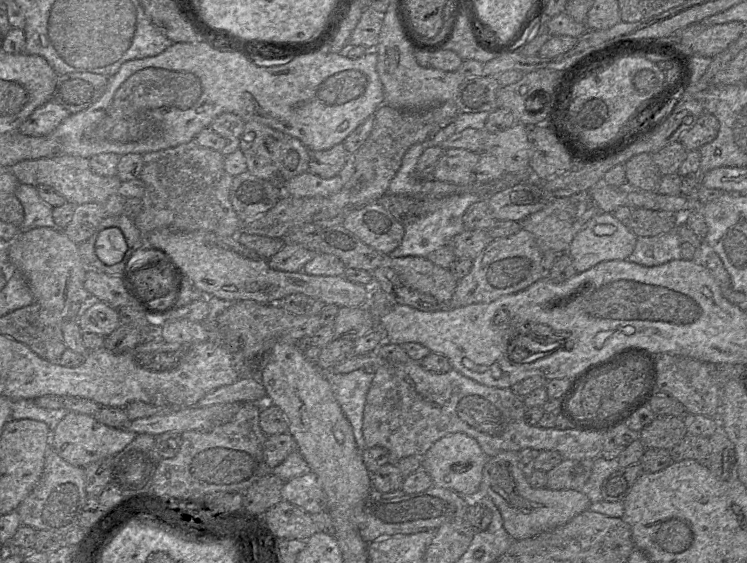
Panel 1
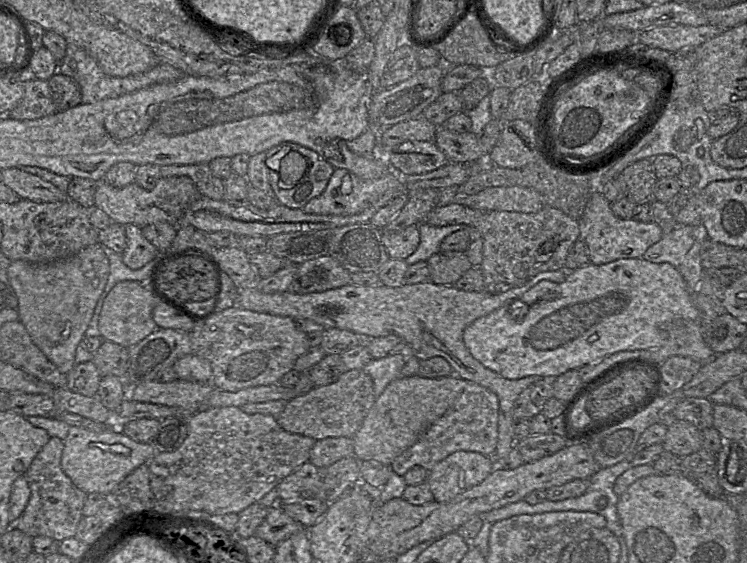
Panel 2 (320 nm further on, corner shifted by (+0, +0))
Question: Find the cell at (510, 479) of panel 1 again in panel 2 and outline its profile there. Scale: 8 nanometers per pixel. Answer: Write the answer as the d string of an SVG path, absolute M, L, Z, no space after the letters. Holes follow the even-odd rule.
M562 270L540 272L523 285L499 294L486 291L467 292L454 285L435 284L425 281L388 287L382 284L359 286L350 283L340 288L297 294L293 291L266 294L255 285L239 289L235 306L246 310L267 313L292 319L310 319L325 329L339 328L355 332L365 339L388 335L397 335L411 347L411 353L419 360L443 357L451 365L454 375L474 382L494 392L499 399L499 434L493 458L495 461L505 459L516 444L514 434L514 403L519 395L531 384L543 378L527 376L521 379L507 379L486 368L475 359L463 341L465 328L476 319L500 308L507 300L516 301L522 294L542 280L555 283L564 282L566 274Z

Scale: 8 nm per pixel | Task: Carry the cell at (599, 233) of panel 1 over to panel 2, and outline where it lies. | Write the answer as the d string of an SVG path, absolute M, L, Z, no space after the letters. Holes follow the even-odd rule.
M593 191L583 214L578 219L579 239L586 243L589 261L595 265L606 264L618 259L641 258L646 250L658 242L664 235L655 222L643 223L634 219L622 219L616 216L611 203L600 191Z

